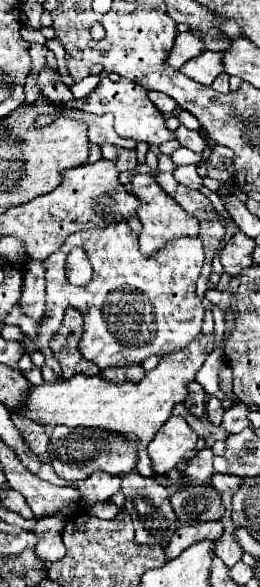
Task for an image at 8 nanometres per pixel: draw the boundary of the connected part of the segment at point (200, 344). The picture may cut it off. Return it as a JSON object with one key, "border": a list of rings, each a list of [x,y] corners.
{"border":[[[214,333],[198,335],[194,343],[186,349],[162,355],[156,369],[146,371],[146,375],[138,381],[116,383],[104,377],[86,377],[74,375],[56,383],[42,383],[30,389],[26,399],[26,417],[38,421],[42,425],[68,425],[68,427],[100,427],[114,433],[124,435],[130,441],[140,441],[142,449],[138,451],[138,473],[144,477],[154,477],[154,469],[146,451],[146,445],[156,435],[156,431],[168,421],[172,415],[172,407],[182,403],[188,393],[188,383],[196,379],[196,373],[204,365],[206,357],[214,349]]]}

